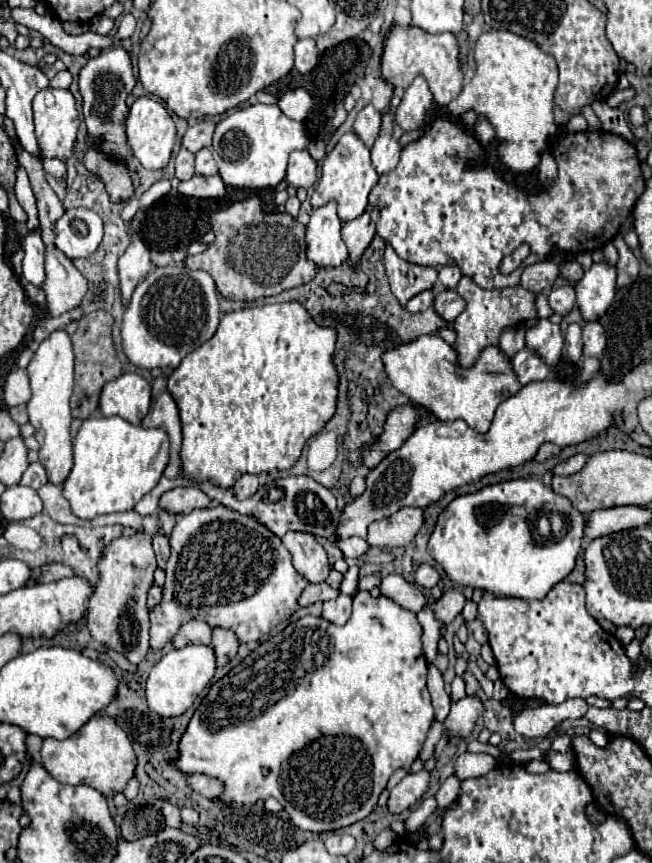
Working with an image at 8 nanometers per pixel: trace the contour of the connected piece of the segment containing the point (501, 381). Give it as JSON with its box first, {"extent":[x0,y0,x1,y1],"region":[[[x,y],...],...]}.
{"extent":[382,335,522,433],"region":[[[420,335],[410,343],[402,343],[382,353],[386,375],[392,385],[408,395],[416,405],[426,407],[440,421],[464,419],[478,433],[486,433],[496,407],[514,395],[522,385],[516,381],[510,359],[498,347],[486,347],[470,369],[458,367],[454,349],[438,335]]]}

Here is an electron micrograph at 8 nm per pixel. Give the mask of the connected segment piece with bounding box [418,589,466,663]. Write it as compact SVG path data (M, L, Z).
M450 589L438 601L428 603L418 611L418 623L422 625L422 647L428 663L432 663L438 653L442 625L448 625L458 613L462 613L464 603L464 595L456 589Z

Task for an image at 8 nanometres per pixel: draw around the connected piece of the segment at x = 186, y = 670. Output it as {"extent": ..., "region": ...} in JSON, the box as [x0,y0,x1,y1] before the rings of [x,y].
{"extent":[146,645,216,717],"region":[[[186,645],[182,649],[168,651],[150,671],[146,681],[146,701],[150,711],[162,717],[182,715],[194,699],[206,689],[216,671],[216,659],[210,645]]]}

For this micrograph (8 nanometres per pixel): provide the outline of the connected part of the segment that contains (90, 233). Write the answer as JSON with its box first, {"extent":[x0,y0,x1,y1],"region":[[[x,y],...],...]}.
{"extent":[56,209,102,259],"region":[[[68,209],[56,223],[56,247],[70,259],[88,257],[102,241],[102,219],[90,209]]]}

